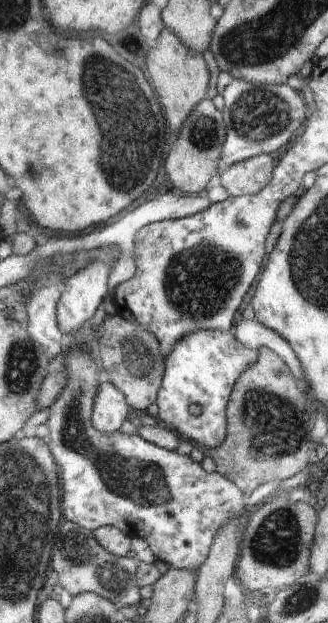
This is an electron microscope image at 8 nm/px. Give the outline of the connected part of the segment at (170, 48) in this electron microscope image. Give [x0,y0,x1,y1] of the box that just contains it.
[146,26,209,131]

